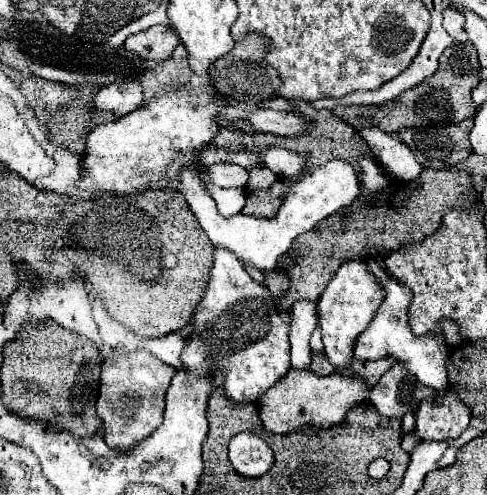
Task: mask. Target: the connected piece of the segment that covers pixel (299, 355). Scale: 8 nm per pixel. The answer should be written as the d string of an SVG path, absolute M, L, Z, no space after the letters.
M297 301L291 307L291 365L297 369L309 369L311 349L309 337L317 327L317 301Z

